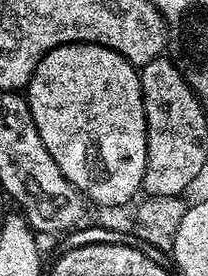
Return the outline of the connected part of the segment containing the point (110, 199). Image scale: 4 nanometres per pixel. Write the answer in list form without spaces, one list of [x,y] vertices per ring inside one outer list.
[[[62,43],[37,65],[25,88],[25,98],[49,157],[90,202],[92,199],[99,207],[121,205],[140,194],[147,164],[147,122],[139,71],[125,57],[96,43]]]

